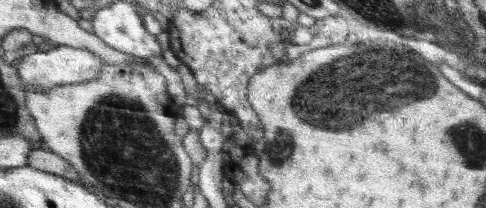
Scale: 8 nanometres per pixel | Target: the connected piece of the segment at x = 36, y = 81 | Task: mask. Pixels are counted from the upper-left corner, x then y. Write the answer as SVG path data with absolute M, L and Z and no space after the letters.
M55 45L54 48L48 51L37 51L21 57L16 69L21 75L25 87L35 85L40 90L48 91L57 85L77 84L95 80L99 78L99 74L102 73L105 65L107 65L107 62L101 60L101 56L97 56L85 48L75 49L69 46Z

